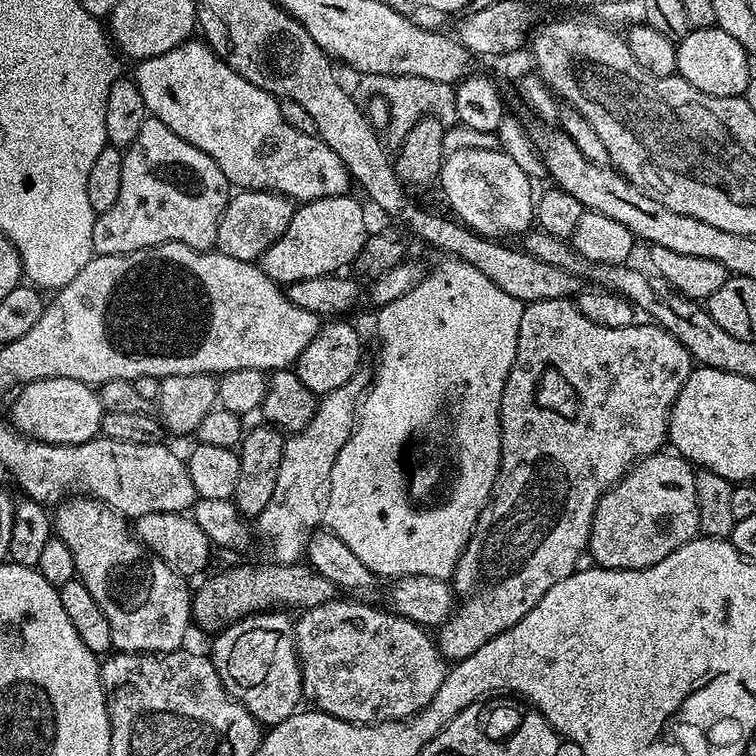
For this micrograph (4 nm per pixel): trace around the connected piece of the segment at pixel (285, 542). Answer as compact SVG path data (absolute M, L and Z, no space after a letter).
M356 371L346 386L323 393L317 401L314 418L300 432L291 433L285 439L274 495L266 510L254 520L255 527L268 535L268 548L275 563L297 563L305 555L309 535L323 523L334 462L355 428L359 405L370 384L369 373L367 376L365 372Z

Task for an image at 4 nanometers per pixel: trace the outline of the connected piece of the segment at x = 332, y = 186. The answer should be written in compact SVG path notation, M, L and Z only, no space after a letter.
M189 38L174 50L141 60L135 67L134 81L138 93L142 94L147 115L166 122L166 126L170 126L178 138L190 142L190 146L214 158L218 170L226 174L229 185L240 190L253 188L263 192L277 192L289 196L293 202L342 196L351 189L348 187L353 187L352 175L348 173L342 158L338 158L338 154L334 154L334 150L330 150L324 140L317 135L294 130L294 126L282 118L280 100L266 90L246 82L246 78L239 76L233 68L228 68L226 62L219 60L203 39Z

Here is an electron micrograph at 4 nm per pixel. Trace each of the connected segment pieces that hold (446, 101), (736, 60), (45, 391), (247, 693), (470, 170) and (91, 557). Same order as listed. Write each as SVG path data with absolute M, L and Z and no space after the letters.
M368 73L359 80L361 82L356 92L361 99L382 96L387 101L386 106L391 118L388 122L388 136L386 132L389 145L398 146L402 143L409 130L427 116L443 121L446 126L457 123L455 87L451 84L416 78L413 75L370 75Z
M693 28L676 44L676 71L702 94L718 98L743 96L750 69L750 53L721 28Z
M74 378L31 380L15 396L10 422L24 436L33 436L47 444L84 444L101 435L100 424L106 411L100 401L99 391L93 385Z
M269 610L235 620L215 637L210 651L222 686L261 726L293 716L304 696L300 660L296 657L296 630L293 617L288 616L284 610Z
M499 147L447 153L438 184L439 187L444 187L444 196L453 208L451 211L455 219L485 238L512 238L508 236L514 235L515 232L527 233L533 223L533 181L523 172L522 167Z
M76 494L71 498L61 499L60 503L54 508L54 534L62 542L66 542L66 546L70 549L70 554L74 554L74 566L76 567L76 575L86 586L86 590L90 590L94 602L98 602L98 606L102 606L102 614L106 614L106 622L110 622L110 634L112 635L112 647L117 652L146 652L149 654L159 654L161 652L178 652L185 647L184 639L188 636L188 624L193 623L192 619L192 597L193 589L188 589L189 581L185 577L180 576L170 565L162 562L162 558L158 558L150 549L145 548L144 543L137 538L135 531L130 527L129 521L121 516L116 509L111 508L108 504L103 504L101 500L95 499L87 494Z

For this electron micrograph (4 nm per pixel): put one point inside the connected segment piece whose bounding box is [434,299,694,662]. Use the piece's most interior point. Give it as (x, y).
(582, 403)

